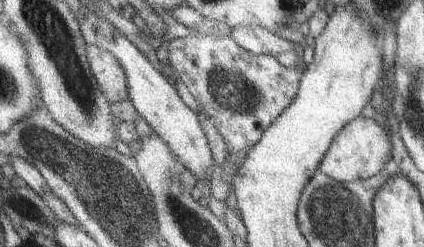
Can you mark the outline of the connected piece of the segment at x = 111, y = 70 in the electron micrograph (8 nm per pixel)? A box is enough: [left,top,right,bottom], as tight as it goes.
[88,45,130,103]

